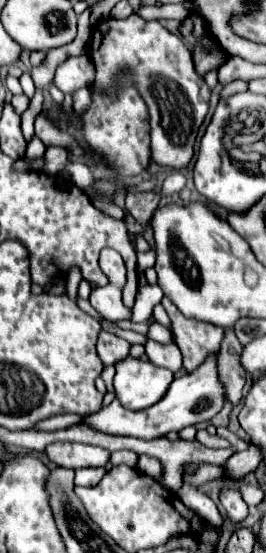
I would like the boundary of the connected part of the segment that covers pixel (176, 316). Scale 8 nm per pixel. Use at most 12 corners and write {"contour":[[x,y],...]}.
{"contour":[[170,299],[174,325],[184,369],[196,371],[216,355],[225,329],[186,319]]}

